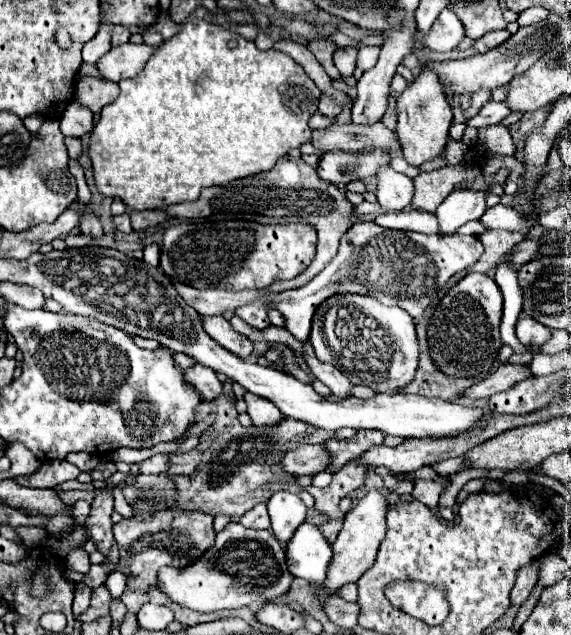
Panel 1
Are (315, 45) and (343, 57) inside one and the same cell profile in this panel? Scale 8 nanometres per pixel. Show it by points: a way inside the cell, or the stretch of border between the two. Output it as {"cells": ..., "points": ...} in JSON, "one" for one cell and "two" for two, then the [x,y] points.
{"cells":"two","points":[[337,48],[335,49],[335,51],[333,51],[333,61],[341,75]]}

